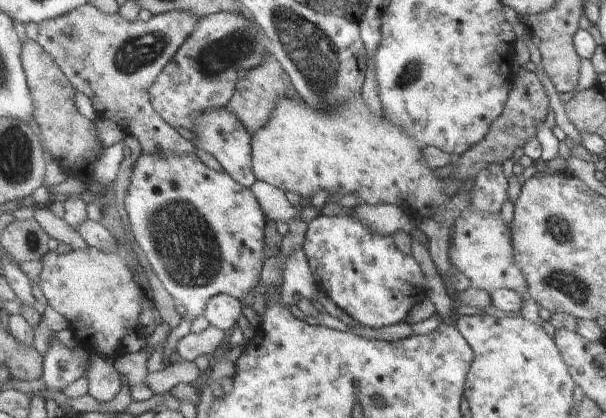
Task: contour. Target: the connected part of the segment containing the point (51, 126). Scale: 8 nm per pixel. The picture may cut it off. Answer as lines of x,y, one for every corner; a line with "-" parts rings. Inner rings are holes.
27,38
22,42
22,65
34,99
34,121
40,128
39,141
44,151
48,151
60,164
65,173
77,177
89,184
93,166
99,158
101,143
97,141
91,120
77,111
75,105
75,89
71,80
63,73
62,68
53,56
37,40

